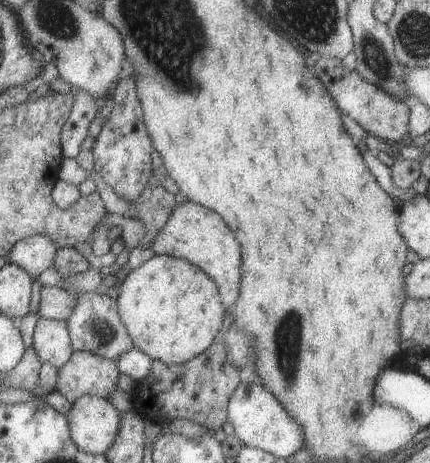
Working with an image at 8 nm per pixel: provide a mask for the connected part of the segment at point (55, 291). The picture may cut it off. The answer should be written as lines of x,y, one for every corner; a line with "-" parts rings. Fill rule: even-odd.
61,285
43,286
40,310
37,314
42,319
66,321
71,318
75,307
75,296
68,293

